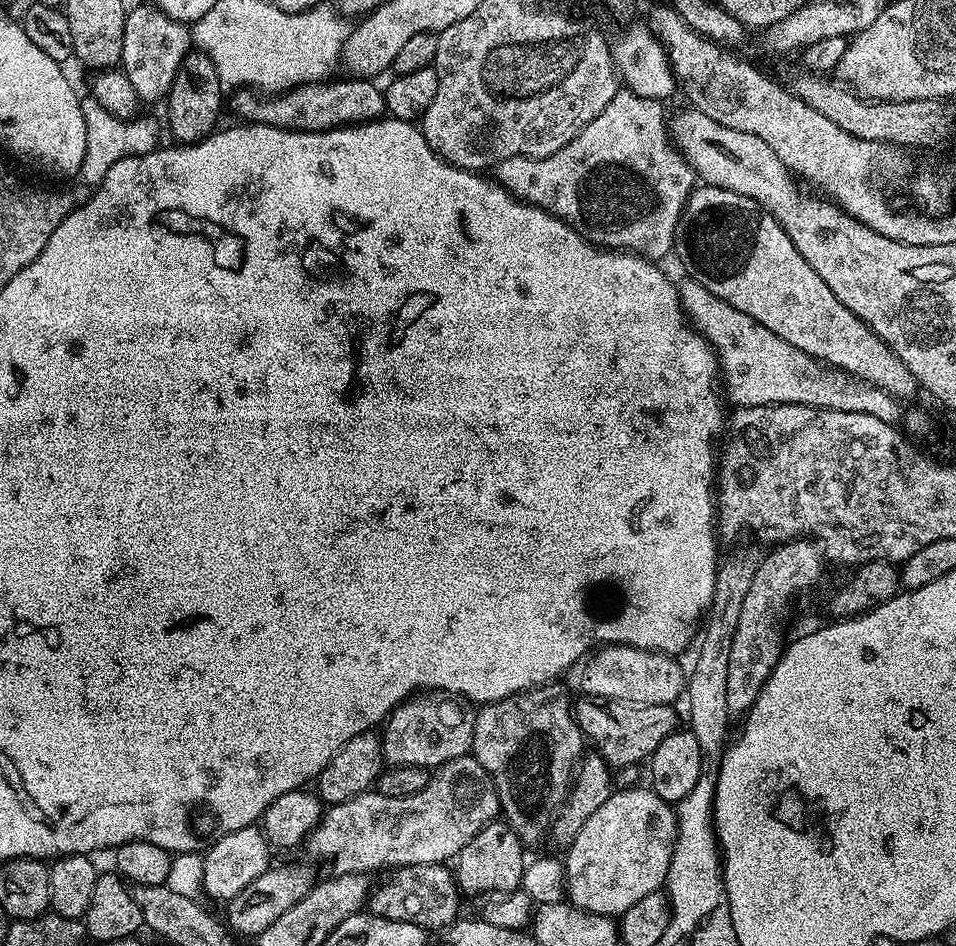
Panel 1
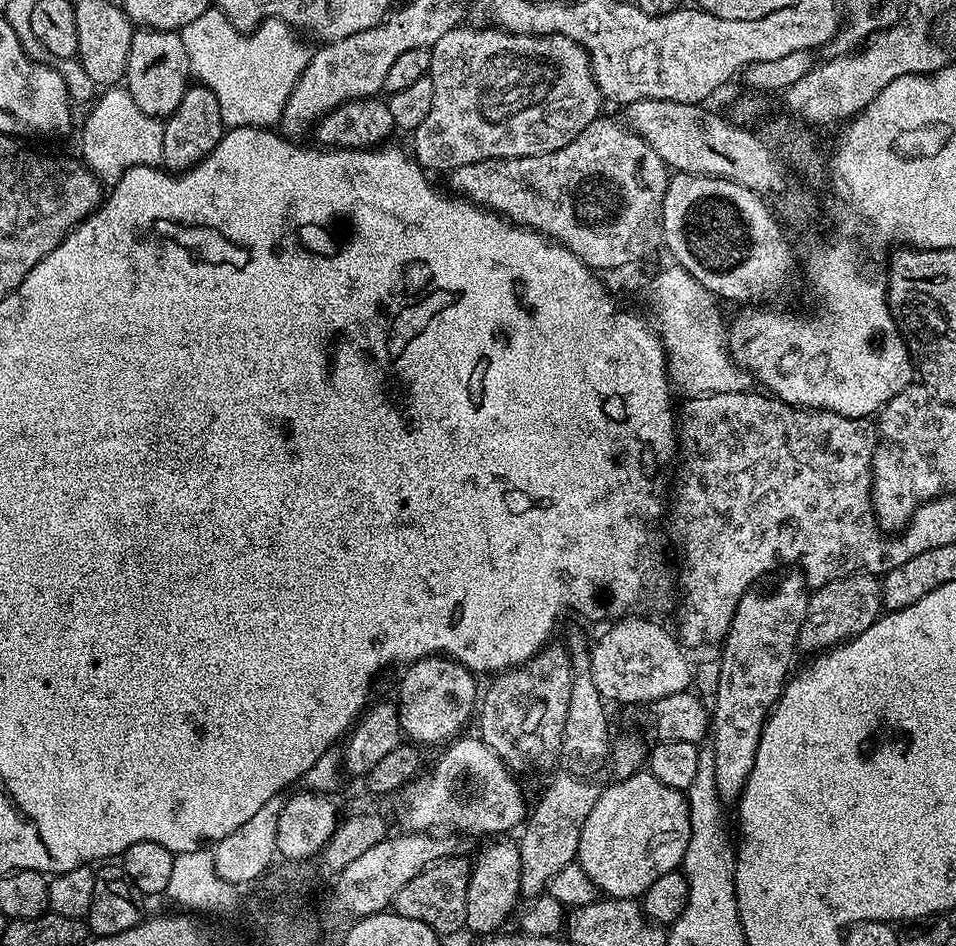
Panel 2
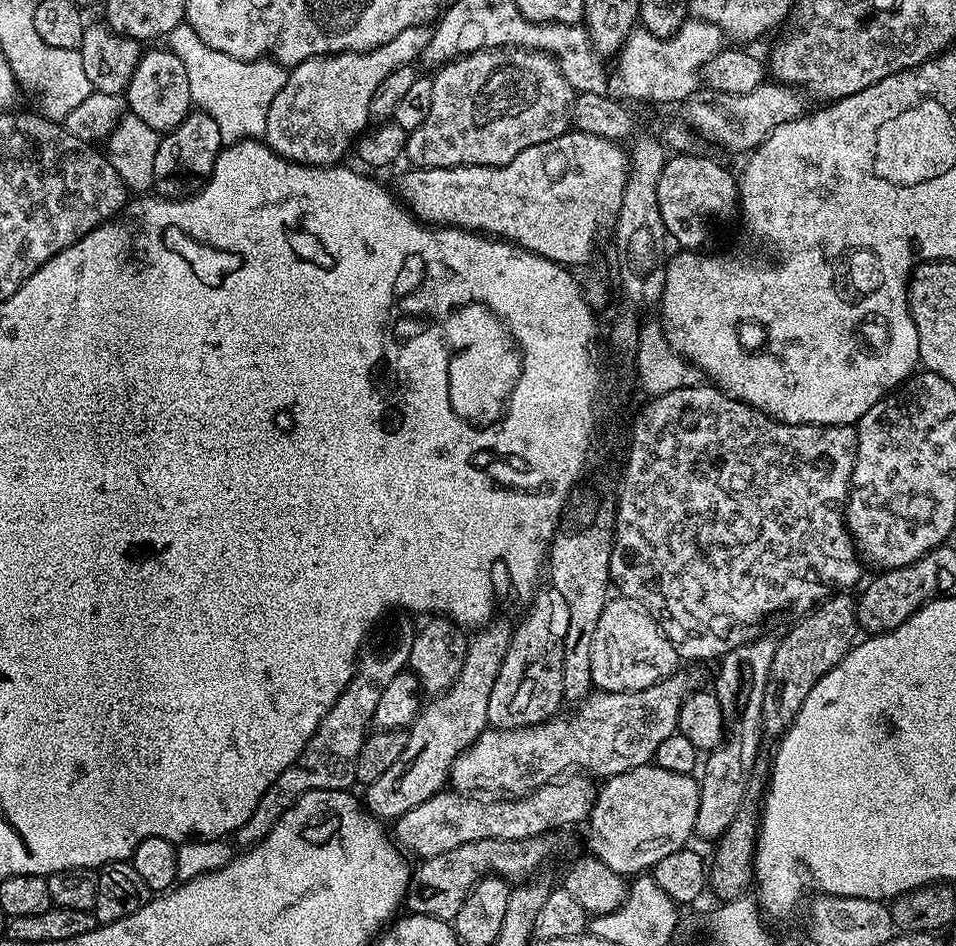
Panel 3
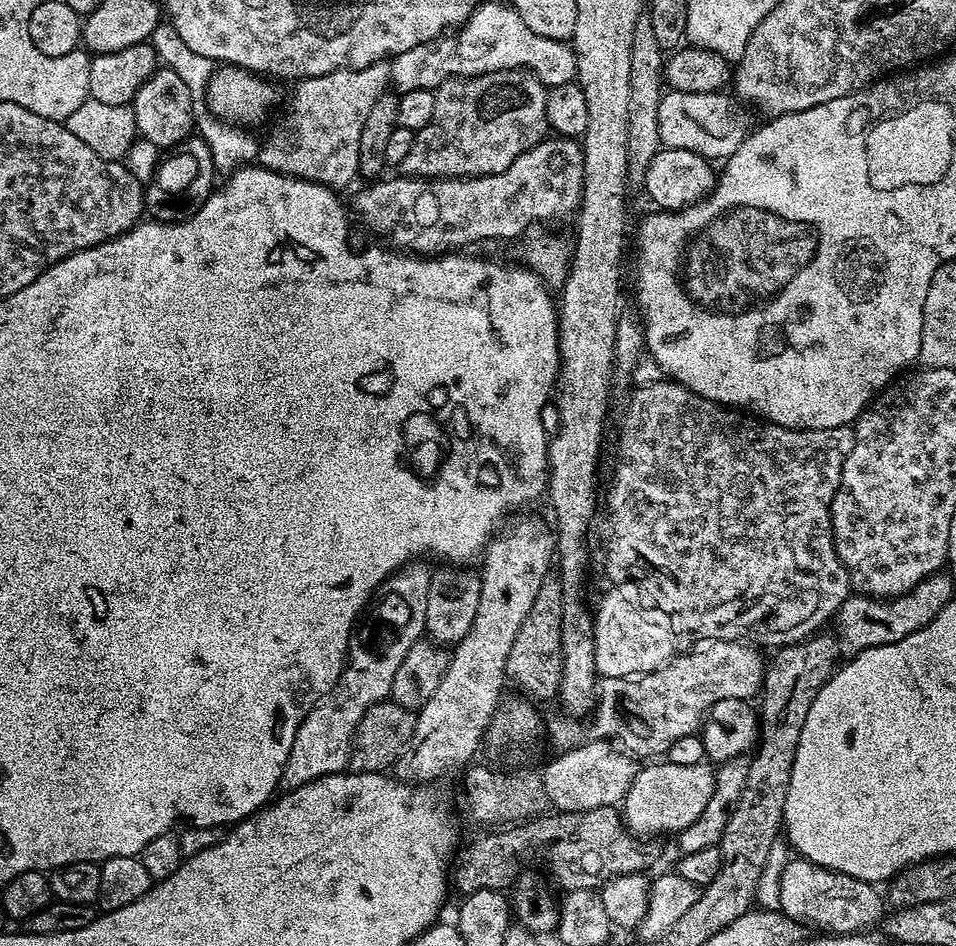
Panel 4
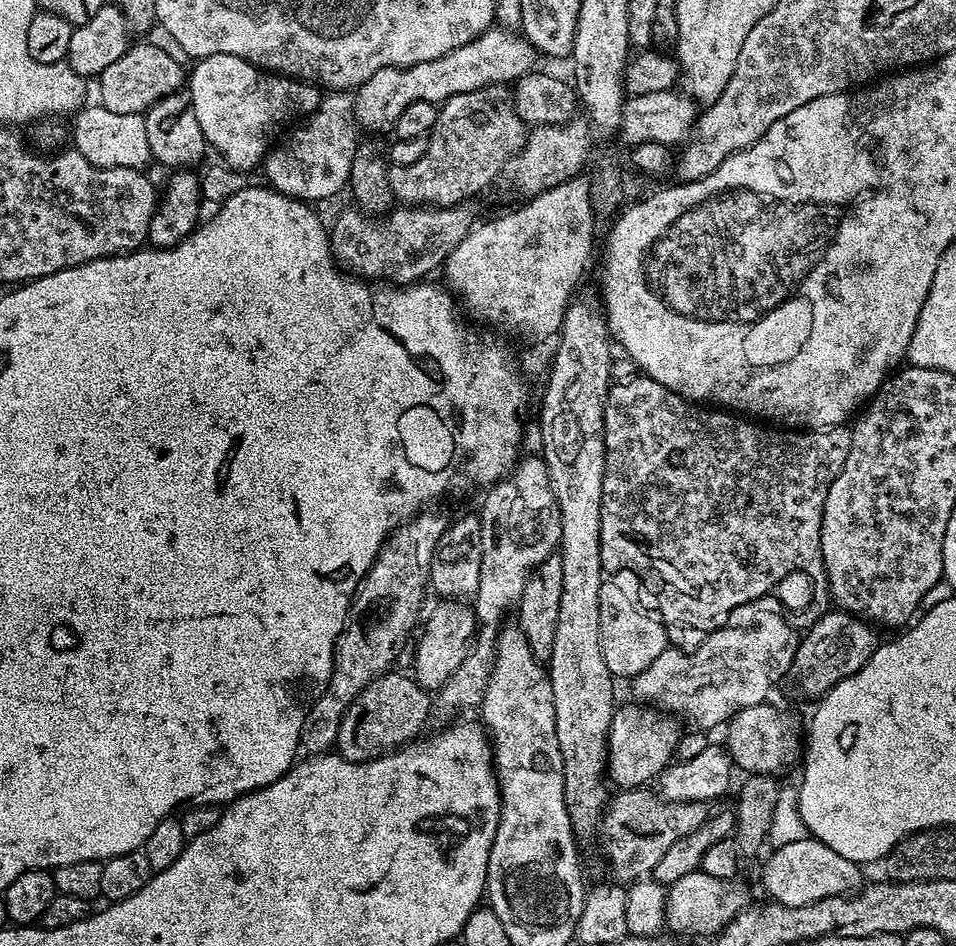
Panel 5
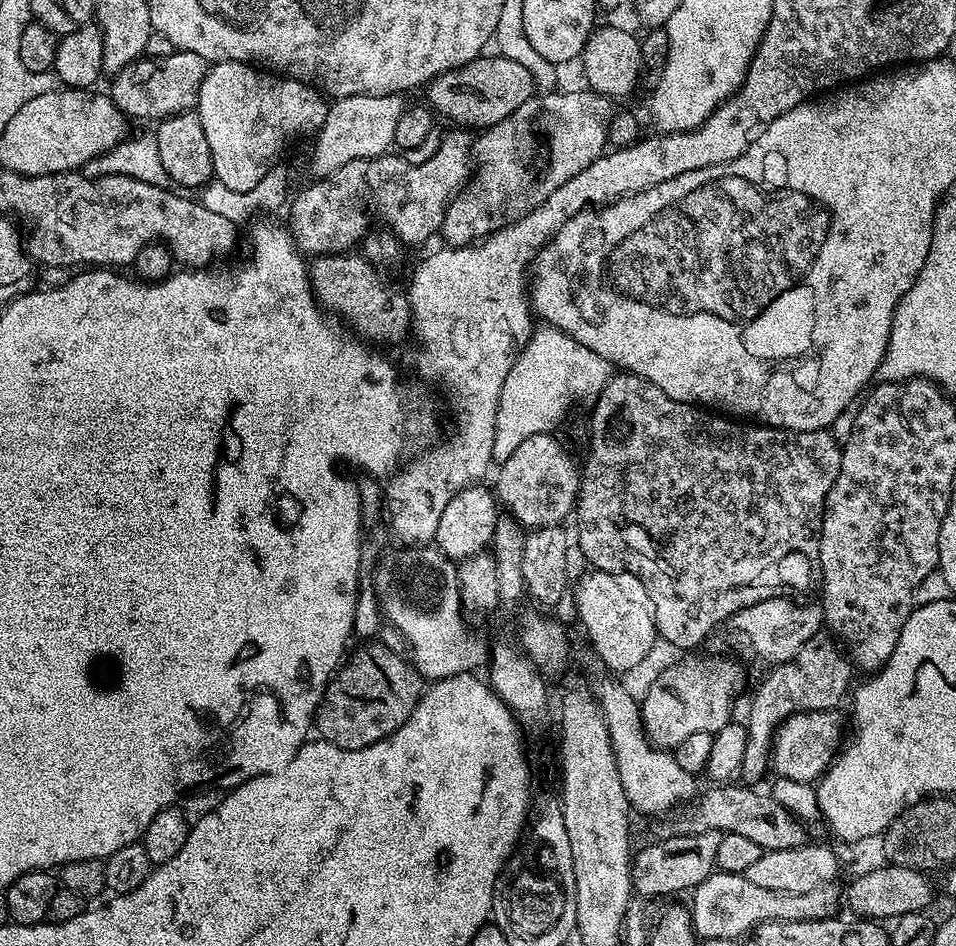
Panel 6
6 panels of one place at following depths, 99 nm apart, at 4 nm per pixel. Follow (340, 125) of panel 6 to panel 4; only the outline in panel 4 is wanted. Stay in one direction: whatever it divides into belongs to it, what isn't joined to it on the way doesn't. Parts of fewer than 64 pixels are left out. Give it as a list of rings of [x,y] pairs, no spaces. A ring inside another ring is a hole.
[[[482,2],[470,18],[451,34],[391,57],[391,87],[397,93],[435,90],[442,86],[442,82],[455,80],[457,76],[481,76],[514,68],[531,72],[549,89],[573,83],[576,78],[576,51],[571,43],[534,34],[534,30],[522,22],[515,8],[504,4]]]

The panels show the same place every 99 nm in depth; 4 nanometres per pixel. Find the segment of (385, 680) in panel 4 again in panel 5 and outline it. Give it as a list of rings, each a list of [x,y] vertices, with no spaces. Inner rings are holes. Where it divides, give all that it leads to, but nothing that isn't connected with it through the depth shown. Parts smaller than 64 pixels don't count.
[[[436,510],[421,511],[389,534],[375,562],[356,588],[352,607],[348,609],[348,621],[344,624],[340,641],[336,643],[330,682],[304,713],[300,748],[306,750],[305,753],[324,754],[335,745],[338,726],[342,726],[342,718],[354,698],[395,665],[392,663],[400,647],[407,642],[412,627],[413,632],[417,627],[424,591],[427,593],[430,588],[432,559],[446,527],[446,520],[432,511]]]

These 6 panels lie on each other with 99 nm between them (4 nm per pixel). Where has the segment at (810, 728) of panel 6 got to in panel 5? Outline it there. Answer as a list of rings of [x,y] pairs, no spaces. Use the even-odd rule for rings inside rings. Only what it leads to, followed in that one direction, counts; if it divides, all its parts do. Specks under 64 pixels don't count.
[[[772,702],[755,704],[737,712],[727,721],[728,744],[726,751],[732,758],[732,763],[744,774],[771,776],[781,774],[787,768],[792,768],[802,760],[802,724],[788,712],[775,708]]]

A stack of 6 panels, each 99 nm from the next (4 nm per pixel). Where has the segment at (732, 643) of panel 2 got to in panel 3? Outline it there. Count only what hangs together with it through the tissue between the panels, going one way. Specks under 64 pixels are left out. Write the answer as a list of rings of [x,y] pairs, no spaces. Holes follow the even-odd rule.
[[[767,634],[730,650],[719,661],[720,673],[716,676],[714,691],[716,701],[724,715],[727,732],[724,741],[714,751],[707,753],[702,771],[698,776],[700,801],[695,835],[704,840],[719,841],[720,835],[734,822],[734,814],[748,795],[748,783],[756,770],[756,761],[761,759],[760,743],[766,740],[762,726],[762,698],[766,698],[766,682],[770,674],[770,662],[774,662],[777,641]]]

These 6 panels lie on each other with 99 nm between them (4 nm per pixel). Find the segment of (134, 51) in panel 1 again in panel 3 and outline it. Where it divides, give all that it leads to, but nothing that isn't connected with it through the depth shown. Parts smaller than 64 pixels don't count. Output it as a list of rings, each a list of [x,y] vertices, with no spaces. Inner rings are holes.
[[[152,46],[143,53],[138,62],[138,70],[134,70],[134,78],[130,78],[130,86],[126,93],[126,108],[131,115],[146,122],[159,134],[174,130],[182,118],[193,111],[194,105],[190,94],[190,81],[186,78],[186,66],[182,66],[178,54],[169,52],[167,47]]]

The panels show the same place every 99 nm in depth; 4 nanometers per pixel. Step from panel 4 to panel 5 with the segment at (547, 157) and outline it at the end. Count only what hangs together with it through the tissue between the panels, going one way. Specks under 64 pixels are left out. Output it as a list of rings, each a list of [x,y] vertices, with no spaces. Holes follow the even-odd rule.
[[[465,202],[462,204],[453,204],[451,208],[438,208],[435,206],[396,206],[391,210],[383,214],[369,214],[359,207],[351,206],[340,217],[337,218],[333,224],[330,224],[330,243],[332,245],[332,256],[336,260],[336,263],[340,265],[343,271],[353,275],[359,276],[369,282],[387,282],[397,286],[403,286],[406,284],[415,284],[423,281],[432,271],[439,269],[446,257],[452,253],[454,246],[458,246],[458,242],[462,242],[462,238],[466,238],[468,231],[474,227],[474,219],[472,220],[472,207],[471,203]]]

